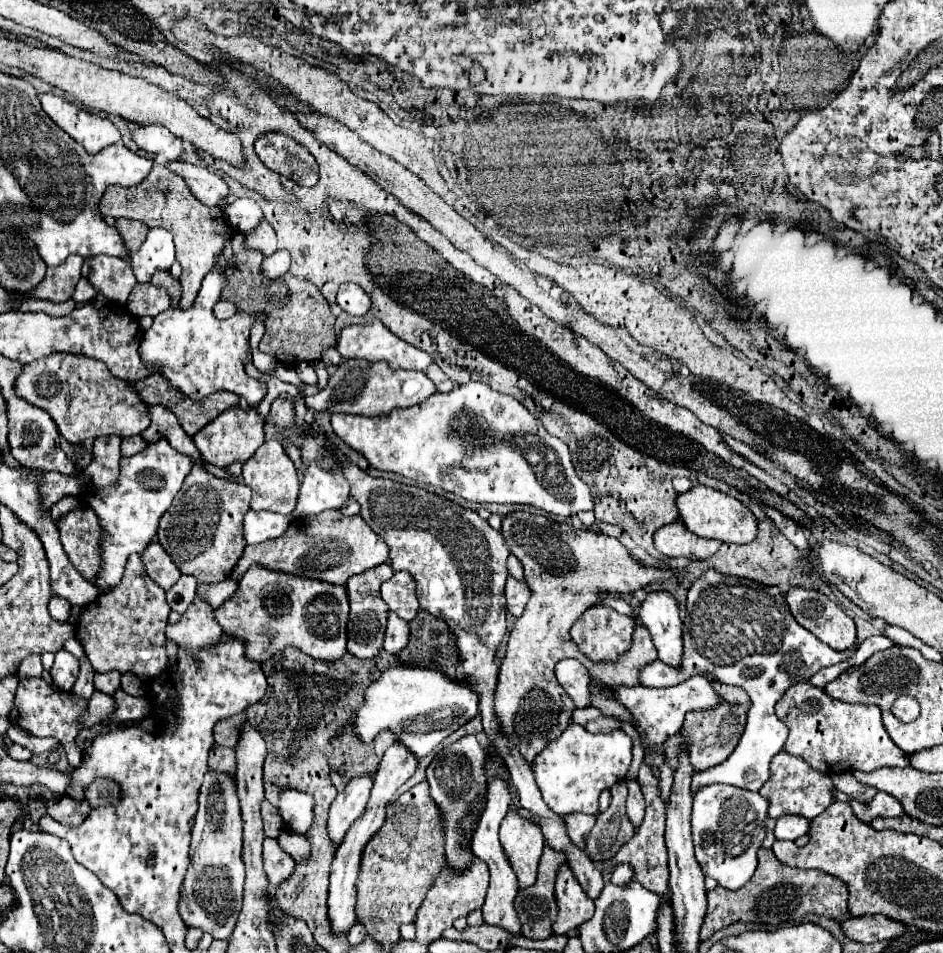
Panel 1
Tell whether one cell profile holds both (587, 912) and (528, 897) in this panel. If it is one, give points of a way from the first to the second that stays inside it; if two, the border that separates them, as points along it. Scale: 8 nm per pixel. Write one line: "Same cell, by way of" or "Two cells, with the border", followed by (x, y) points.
Two cells, with the border (552, 935), (552, 925), (557, 919), (558, 914), (557, 901), (555, 900), (555, 882), (561, 864), (566, 863)

